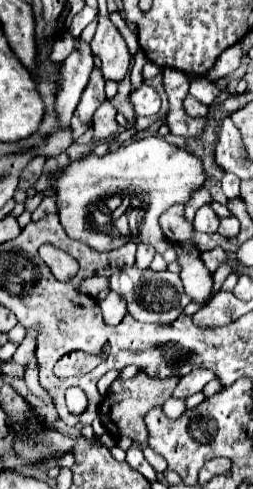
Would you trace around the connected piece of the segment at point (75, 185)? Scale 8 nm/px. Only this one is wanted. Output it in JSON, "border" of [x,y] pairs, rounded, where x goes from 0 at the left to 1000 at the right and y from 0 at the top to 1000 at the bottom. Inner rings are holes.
{"border":[[[589,276],[573,284],[526,288],[462,309],[431,309],[415,321],[383,321],[375,313],[281,329],[249,354],[233,358],[233,366],[217,370],[217,395],[225,407],[241,415],[241,460],[257,464],[265,481],[281,489],[304,489],[352,505],[368,505],[375,513],[439,513],[478,505],[486,493],[573,493],[597,497],[613,505],[621,517],[644,517],[676,505],[668,489],[660,489],[628,468],[628,440],[668,427],[684,415],[731,415],[731,407],[747,403],[747,395],[763,387],[787,387],[810,370],[802,358],[802,342],[794,329],[739,313],[731,305],[708,305],[700,297],[676,297],[660,288],[644,288],[621,276]],[[478,395],[510,395],[557,407],[565,419],[565,452],[549,456],[549,472],[542,481],[502,485],[431,485],[415,476],[391,481],[383,464],[352,460],[352,427],[375,423],[391,411],[407,411],[415,403],[439,399],[478,399]]]}

